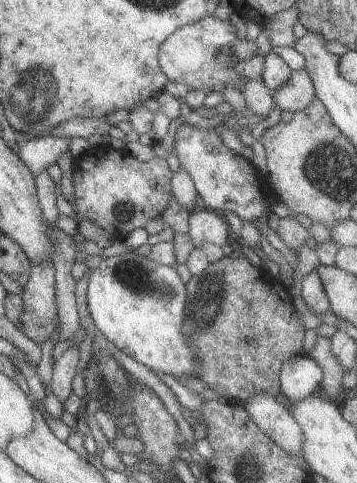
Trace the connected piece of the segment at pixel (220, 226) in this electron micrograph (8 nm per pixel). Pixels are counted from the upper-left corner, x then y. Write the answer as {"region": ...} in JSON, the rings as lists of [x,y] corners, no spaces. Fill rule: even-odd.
{"region":[[[194,209],[188,217],[188,231],[186,237],[190,239],[192,247],[202,249],[202,245],[216,245],[224,247],[228,243],[230,227],[226,225],[224,217],[220,213],[208,211],[208,209]]]}

